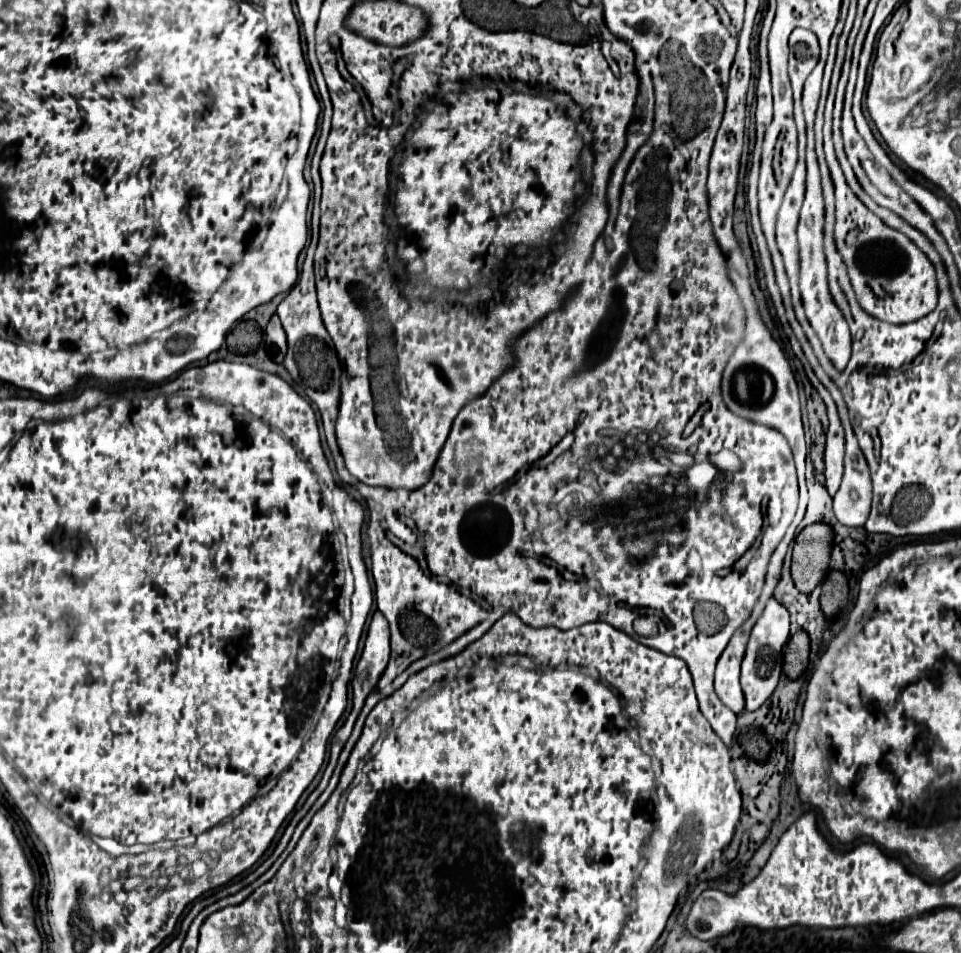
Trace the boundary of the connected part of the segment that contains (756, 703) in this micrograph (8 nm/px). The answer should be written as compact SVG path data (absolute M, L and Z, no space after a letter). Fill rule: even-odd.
M770 598L766 602L766 608L764 608L762 616L758 618L758 622L752 628L750 642L748 642L748 648L746 648L746 656L742 660L740 682L742 682L744 696L746 696L746 710L750 710L750 712L758 710L772 696L772 692L778 684L778 678L782 674L782 648L784 648L784 644L788 642L788 636L790 636L788 630L790 630L788 610L776 598Z

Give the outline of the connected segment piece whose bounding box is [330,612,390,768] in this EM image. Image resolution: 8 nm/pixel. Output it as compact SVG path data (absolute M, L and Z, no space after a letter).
M374 612L370 628L368 628L368 636L366 636L366 644L360 656L360 662L356 666L354 678L352 678L352 690L354 690L354 706L352 706L352 716L348 718L348 728L344 728L344 732L340 730L332 742L332 760L330 760L330 768L336 766L336 758L340 754L340 750L344 748L346 740L342 736L348 736L368 694L374 690L374 686L378 684L378 678L384 674L386 666L390 660L390 630L388 630L388 622L386 618L382 618L380 612Z

